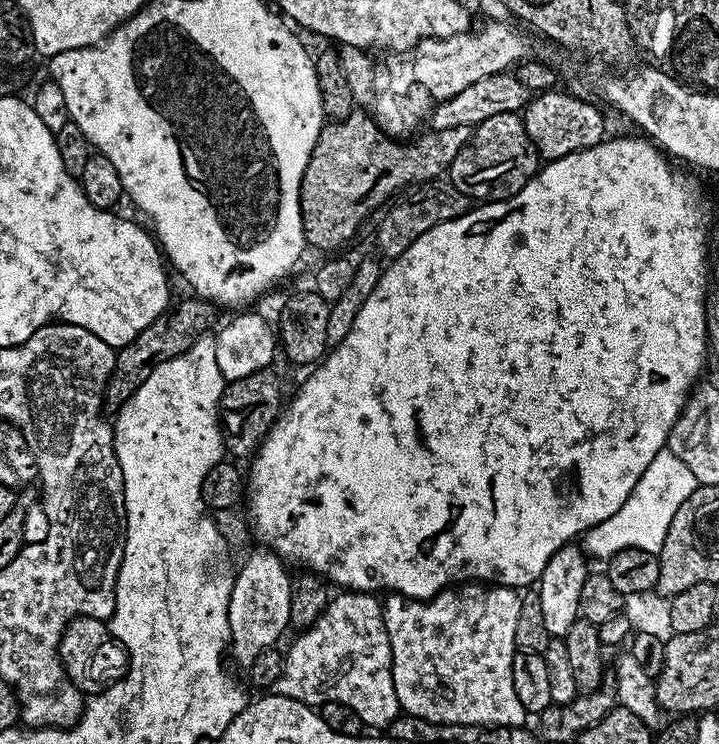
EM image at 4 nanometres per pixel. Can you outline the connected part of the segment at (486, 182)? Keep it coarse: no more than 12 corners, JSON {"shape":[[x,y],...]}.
{"shape":[[520,112],[472,129],[446,176],[474,202],[509,200],[542,161]]}

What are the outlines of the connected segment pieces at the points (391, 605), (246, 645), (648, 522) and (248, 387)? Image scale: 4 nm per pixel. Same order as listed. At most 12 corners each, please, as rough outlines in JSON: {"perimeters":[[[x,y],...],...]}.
{"perimeters":[[[521,593],[389,595],[401,709],[519,728]],[[260,546],[235,573],[230,656],[247,670],[290,628],[292,576]],[[659,452],[606,522],[582,537],[589,557],[659,553],[698,487]],[[263,368],[225,383],[229,457],[251,457],[280,417],[280,380]]]}

